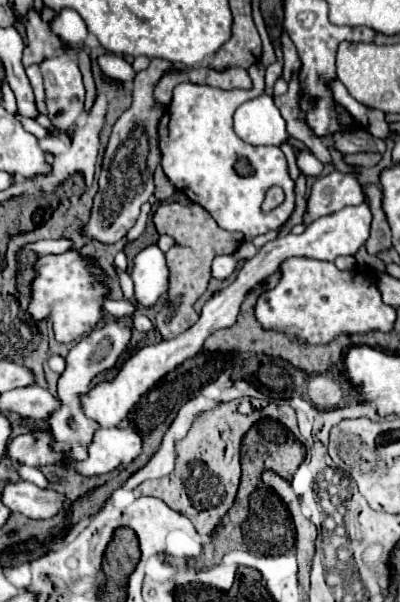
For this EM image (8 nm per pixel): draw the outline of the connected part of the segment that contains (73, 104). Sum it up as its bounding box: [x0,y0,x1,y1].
[40,51,84,129]

